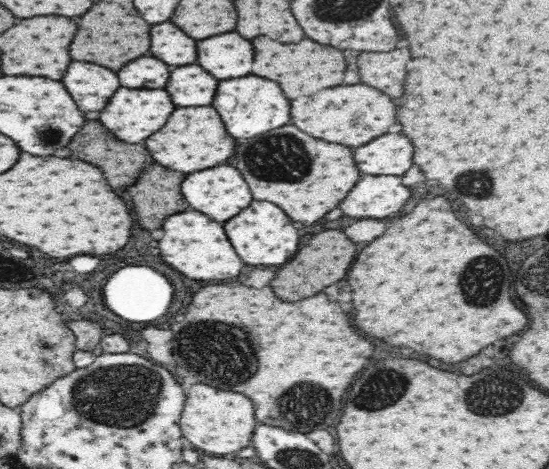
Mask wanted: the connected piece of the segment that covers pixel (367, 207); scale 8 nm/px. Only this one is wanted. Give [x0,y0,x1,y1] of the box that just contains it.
[339,177,409,219]

